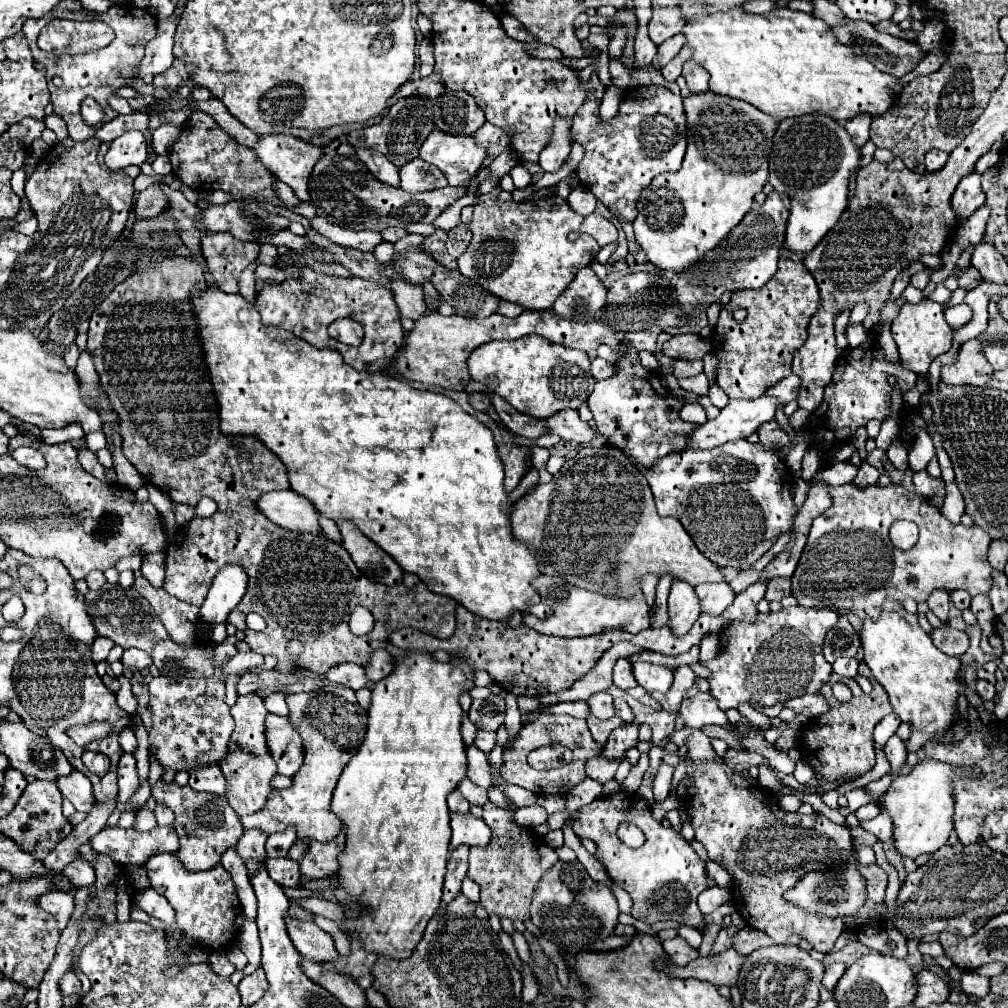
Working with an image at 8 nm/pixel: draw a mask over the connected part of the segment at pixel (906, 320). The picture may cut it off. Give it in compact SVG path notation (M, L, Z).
M930 298L922 300L920 304L904 304L900 308L900 314L892 322L892 336L900 352L900 364L906 370L916 372L918 376L928 376L930 362L948 352L952 346L952 328L944 320L944 308L938 302L932 302Z

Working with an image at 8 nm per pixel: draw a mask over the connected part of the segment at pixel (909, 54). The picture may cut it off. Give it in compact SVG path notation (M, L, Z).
M846 20L844 24L834 26L832 32L838 38L838 42L848 44L854 50L854 54L868 58L868 62L874 64L880 72L892 74L896 78L900 78L906 72L910 72L920 62L920 58L924 56L924 52L914 42L908 42L908 40L902 40L902 38L894 38L890 34L880 34L880 32L874 30L872 24L862 22L862 20L850 20L850 22Z

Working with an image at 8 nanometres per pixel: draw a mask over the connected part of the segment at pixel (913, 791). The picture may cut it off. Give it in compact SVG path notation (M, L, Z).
M924 758L922 762L918 762L914 766L914 770L908 774L908 776L900 776L900 778L894 778L892 786L888 788L888 792L880 798L880 800L874 800L878 806L882 804L888 814L892 816L892 822L894 822L894 848L896 852L908 856L908 858L916 858L920 854L932 854L934 850L942 848L942 844L946 844L950 832L952 832L952 816L954 816L954 790L952 790L952 784L960 778L984 778L986 774L978 768L978 766L952 766L952 764L946 764L946 762L940 762L940 760L934 760L934 758Z

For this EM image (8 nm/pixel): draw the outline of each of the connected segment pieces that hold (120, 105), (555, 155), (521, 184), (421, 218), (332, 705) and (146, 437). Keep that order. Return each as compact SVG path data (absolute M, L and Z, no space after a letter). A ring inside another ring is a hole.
M112 96L108 100L108 104L113 110L116 110L118 114L128 115L134 113L135 111L129 106L128 102L124 98L118 96Z
M566 118L556 122L554 138L552 138L550 146L546 146L546 150L542 150L542 154L539 156L538 163L547 173L556 172L570 154L570 140L568 140L570 124L572 124L572 120L566 120Z
M514 166L510 170L510 176L512 176L516 188L526 188L530 184L530 178L532 178L530 172L526 172L526 168L522 168L522 166Z
M332 140L324 146L322 158L316 162L310 176L310 204L320 216L338 226L348 226L352 230L384 230L388 226L406 226L406 224L432 224L444 208L454 204L468 190L470 182L462 186L444 186L430 192L410 194L402 188L386 186L378 182L366 166L356 158L354 148L344 140Z
M328 686L320 690L288 694L286 704L290 708L288 718L304 740L304 764L292 778L294 782L290 788L278 790L258 814L240 818L240 822L244 830L258 828L266 834L280 832L286 826L296 826L298 840L308 838L308 842L330 842L330 838L334 838L338 830L342 830L340 818L330 810L332 792L346 762L354 756L360 742L364 740L368 716L366 710L356 702L354 690L346 686Z
M154 252L152 256L144 256L138 264L132 266L134 274L130 274L124 282L116 284L114 290L96 306L90 316L88 328L88 352L94 358L96 372L100 376L100 384L104 386L112 406L120 418L122 426L122 452L136 466L136 470L144 476L146 482L158 486L162 492L170 496L172 502L182 502L188 506L196 506L200 498L208 496L218 504L218 510L212 518L194 518L190 524L182 526L182 533L176 540L176 554L166 554L165 579L163 588L174 598L202 606L206 592L212 582L212 572L216 572L226 562L238 562L248 572L248 590L242 602L230 612L228 622L236 628L244 630L244 642L258 654L268 656L274 654L278 658L276 670L282 674L290 674L294 668L310 670L316 674L326 674L332 666L342 662L356 662L364 666L370 660L370 654L376 648L384 648L388 642L388 634L398 628L416 628L424 634L436 638L448 638L456 630L456 606L458 602L434 594L426 588L424 582L418 582L414 588L400 586L382 586L370 582L360 570L354 566L350 554L326 538L324 534L299 534L280 528L264 514L258 514L254 508L254 498L262 492L270 490L288 490L288 470L282 460L270 452L258 438L254 436L226 436L220 432L218 404L216 394L212 390L208 366L202 352L202 340L198 334L198 320L192 310L192 290L206 290L206 276L202 266L194 256L176 256ZM230 458L238 460L240 478L236 478L234 468L230 466ZM356 606L364 606L372 612L376 624L376 634L354 636L348 628L350 612ZM258 612L266 620L264 632L252 632L246 628L246 614ZM300 640L304 650L300 656L290 662L288 642Z

